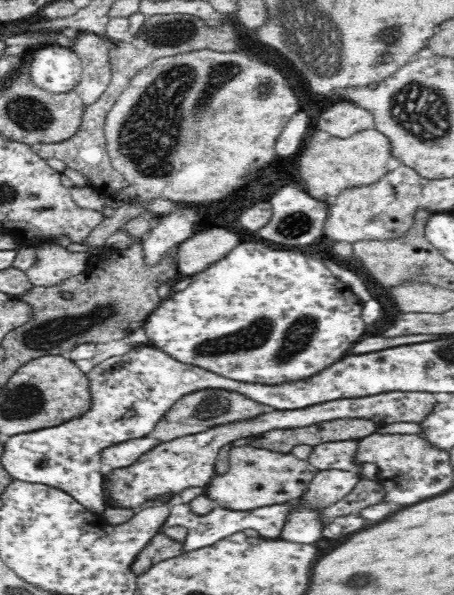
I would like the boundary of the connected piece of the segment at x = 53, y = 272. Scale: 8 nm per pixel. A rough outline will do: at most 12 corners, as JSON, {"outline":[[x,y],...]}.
{"outline":[[55,242],[36,247],[24,273],[34,287],[50,287],[82,274],[84,252]]}

